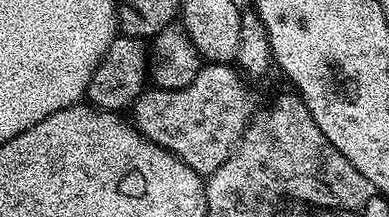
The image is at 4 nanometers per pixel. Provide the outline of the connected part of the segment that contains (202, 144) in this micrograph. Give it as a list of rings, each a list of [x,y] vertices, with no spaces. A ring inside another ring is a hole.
[[[207,63],[189,87],[152,88],[143,92],[130,106],[129,117],[141,136],[179,157],[200,175],[210,175],[229,159],[256,112],[257,105],[251,102],[246,84],[248,82],[238,68],[227,63]]]

